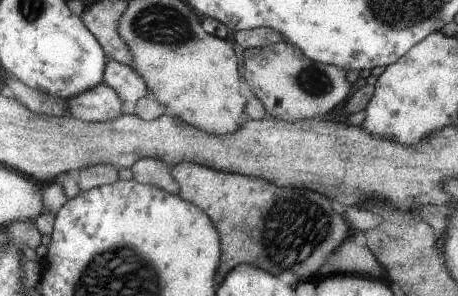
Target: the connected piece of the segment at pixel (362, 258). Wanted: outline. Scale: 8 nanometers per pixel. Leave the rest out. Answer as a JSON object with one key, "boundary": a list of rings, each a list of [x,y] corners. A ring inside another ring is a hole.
{"boundary":[[[345,240],[315,274],[314,280],[326,278],[335,273],[360,275],[373,279],[385,278],[383,266],[375,259],[367,246],[359,246],[352,240]]]}

